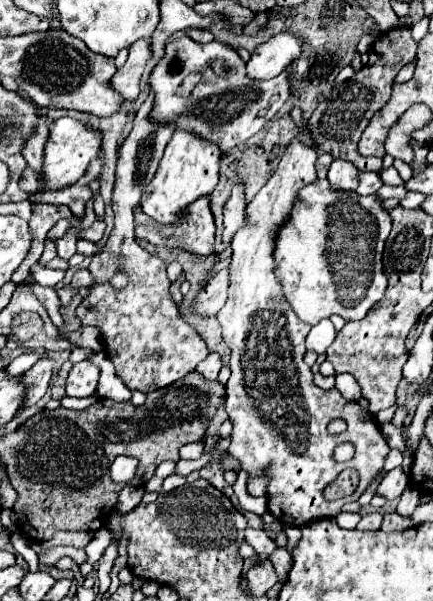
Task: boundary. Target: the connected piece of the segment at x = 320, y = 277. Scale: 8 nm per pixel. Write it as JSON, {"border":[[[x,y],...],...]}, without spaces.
{"border":[[[317,179],[303,187],[291,221],[283,227],[283,233],[279,233],[279,241],[275,241],[275,275],[283,283],[283,293],[297,317],[309,325],[331,315],[341,315],[345,321],[363,319],[367,311],[383,299],[387,289],[381,257],[389,231],[389,213],[381,207],[381,201],[375,195],[361,197],[357,193],[335,193],[327,185],[327,179]]]}

